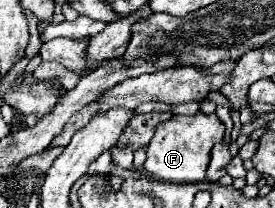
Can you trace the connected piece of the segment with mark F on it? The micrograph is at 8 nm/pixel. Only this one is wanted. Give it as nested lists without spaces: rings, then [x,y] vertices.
[[[216,113],[204,115],[174,115],[170,121],[158,123],[154,137],[148,143],[148,157],[144,169],[160,181],[168,183],[198,183],[206,177],[210,151],[216,143],[224,139],[224,123],[218,119]]]

